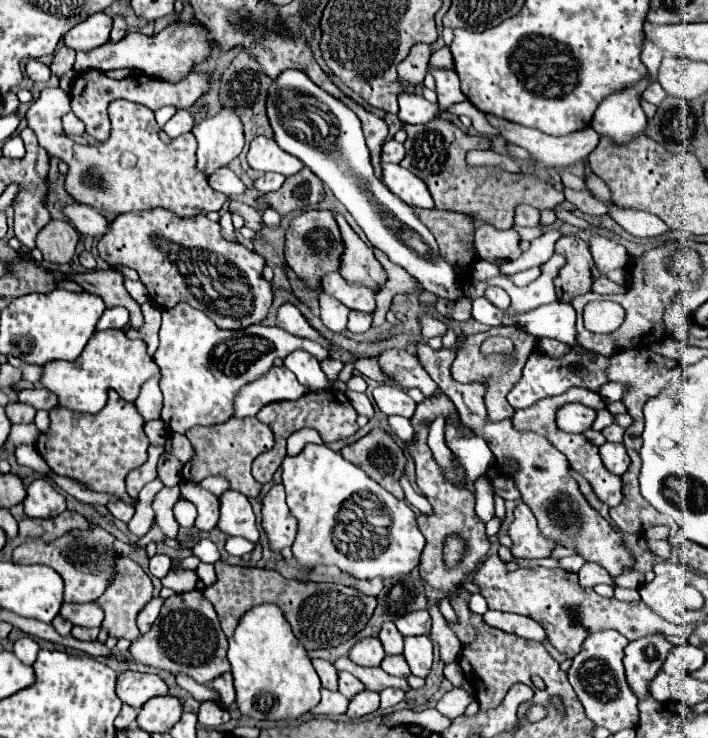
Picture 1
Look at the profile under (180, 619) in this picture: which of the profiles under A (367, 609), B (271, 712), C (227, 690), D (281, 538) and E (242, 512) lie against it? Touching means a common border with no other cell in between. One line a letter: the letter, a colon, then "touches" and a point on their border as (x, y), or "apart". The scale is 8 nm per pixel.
A: touches (216, 614)
B: touches (226, 655)
C: touches (219, 676)
D: apart
E: apart

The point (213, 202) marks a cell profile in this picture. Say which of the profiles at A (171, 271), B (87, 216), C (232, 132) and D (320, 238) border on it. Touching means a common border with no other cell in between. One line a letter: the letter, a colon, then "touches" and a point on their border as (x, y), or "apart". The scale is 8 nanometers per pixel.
A: touches (162, 209)
B: touches (88, 205)
C: touches (196, 155)
D: apart

